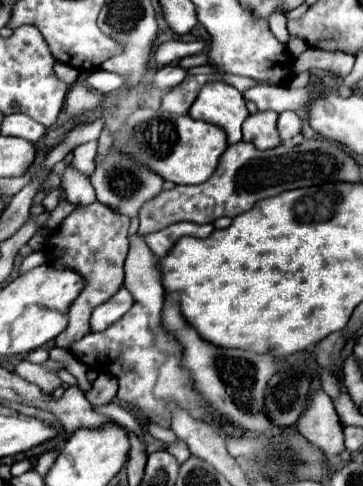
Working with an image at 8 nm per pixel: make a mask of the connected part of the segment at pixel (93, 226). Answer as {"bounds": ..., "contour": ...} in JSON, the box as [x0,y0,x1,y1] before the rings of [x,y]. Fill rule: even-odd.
{"bounds":[47,201,129,349],"contour":[[[95,201],[91,205],[79,205],[75,207],[59,225],[59,229],[53,233],[53,237],[49,239],[47,251],[53,259],[53,263],[57,265],[69,265],[71,269],[79,271],[85,279],[85,289],[81,291],[81,295],[73,301],[71,309],[69,309],[69,325],[67,329],[57,335],[55,343],[57,347],[63,349],[71,349],[71,345],[85,337],[87,333],[91,333],[89,327],[89,317],[91,311],[101,305],[103,301],[107,301],[109,297],[113,297],[121,285],[123,285],[123,263],[127,257],[127,249],[129,249],[129,217],[115,213],[111,207]]]}

